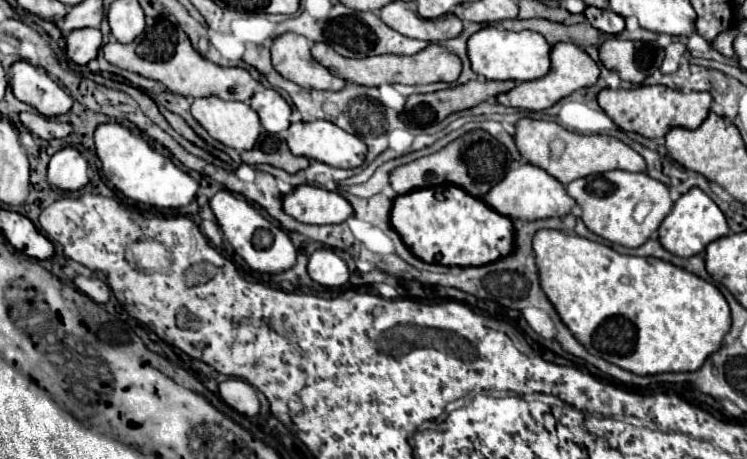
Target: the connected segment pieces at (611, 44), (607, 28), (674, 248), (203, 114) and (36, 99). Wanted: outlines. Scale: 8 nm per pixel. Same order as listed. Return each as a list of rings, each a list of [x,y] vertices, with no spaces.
[[[611,37],[599,47],[599,57],[603,65],[615,71],[623,81],[643,83],[647,77],[635,63],[635,43]]]
[[[587,7],[585,15],[589,19],[589,23],[609,35],[619,35],[625,29],[625,19],[619,17],[617,13],[609,11],[609,9],[597,9],[597,7]]]
[[[691,189],[685,195],[681,195],[681,199],[675,203],[673,211],[665,217],[665,221],[659,227],[659,241],[661,245],[679,257],[693,257],[705,251],[705,247],[711,241],[717,241],[719,237],[729,235],[729,225],[727,219],[723,217],[723,211],[715,205],[715,201],[711,201],[711,197],[707,193],[703,193],[701,189]]]
[[[201,97],[191,103],[191,113],[211,137],[237,151],[253,149],[261,133],[259,115],[243,101]]]
[[[27,61],[13,63],[11,89],[19,101],[33,105],[41,115],[47,117],[57,117],[73,107],[71,95],[43,69],[37,69]]]

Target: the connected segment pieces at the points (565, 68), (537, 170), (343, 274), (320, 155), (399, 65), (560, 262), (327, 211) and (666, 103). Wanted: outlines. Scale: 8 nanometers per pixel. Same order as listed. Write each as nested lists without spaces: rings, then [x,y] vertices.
[[[557,43],[551,49],[551,71],[535,81],[525,81],[525,83],[517,83],[509,93],[503,93],[497,97],[499,103],[507,105],[507,107],[521,107],[521,109],[529,109],[529,111],[543,111],[553,107],[557,101],[561,101],[563,97],[575,93],[577,89],[585,89],[597,83],[601,75],[599,65],[577,45],[571,43]]]
[[[521,163],[517,169],[511,169],[499,185],[495,185],[483,201],[493,207],[497,213],[511,217],[511,219],[523,219],[523,221],[537,221],[537,219],[547,219],[547,217],[563,217],[571,213],[575,207],[575,199],[569,197],[565,191],[565,185],[559,183],[553,175],[549,175],[545,169],[531,165],[531,163]]]
[[[327,247],[317,249],[309,257],[307,271],[315,283],[325,287],[341,287],[349,281],[347,263],[333,249],[327,249]]]
[[[317,119],[311,123],[305,123],[305,121],[291,123],[291,127],[287,129],[287,145],[289,145],[291,153],[295,153],[295,155],[303,155],[307,159],[321,161],[321,163],[327,163],[327,165],[339,167],[339,169],[361,167],[365,163],[365,155],[367,155],[367,145],[359,137],[355,137],[355,135],[339,129],[335,123],[323,121],[323,119]]]
[[[315,43],[311,47],[311,55],[323,63],[333,75],[357,83],[357,85],[365,85],[365,87],[379,87],[383,83],[403,83],[403,85],[425,85],[425,83],[435,83],[435,81],[445,81],[445,83],[453,83],[457,81],[457,77],[461,75],[461,59],[447,51],[443,45],[429,45],[427,49],[419,51],[417,55],[405,57],[405,55],[377,55],[377,57],[365,57],[365,59],[347,59],[339,53],[335,53],[327,43]]]
[[[541,229],[535,233],[533,237],[533,249],[535,249],[535,259],[537,259],[537,267],[539,267],[539,279],[541,279],[541,289],[545,291],[547,299],[555,305],[557,313],[561,315],[563,323],[571,329],[571,333],[579,339],[579,343],[595,357],[601,357],[613,365],[619,365],[621,369],[627,369],[635,375],[657,375],[657,373],[691,373],[695,369],[699,369],[703,365],[703,361],[707,361],[707,357],[715,351],[721,349],[723,345],[723,337],[727,335],[727,329],[731,329],[731,309],[727,305],[727,299],[721,295],[721,291],[689,273],[683,267],[677,267],[673,263],[667,263],[663,259],[655,259],[655,257],[633,257],[633,255],[621,255],[617,251],[613,251],[611,247],[603,245],[603,243],[595,243],[591,239],[579,237],[577,233],[565,233],[565,231],[557,231],[557,229]]]
[[[299,185],[293,193],[283,197],[285,213],[301,223],[335,225],[355,215],[351,203],[339,193],[325,191],[313,185]]]
[[[641,85],[633,89],[603,89],[597,95],[601,109],[619,125],[623,131],[635,131],[649,139],[663,139],[673,127],[697,129],[709,115],[713,97],[711,93],[681,93],[665,85]]]

